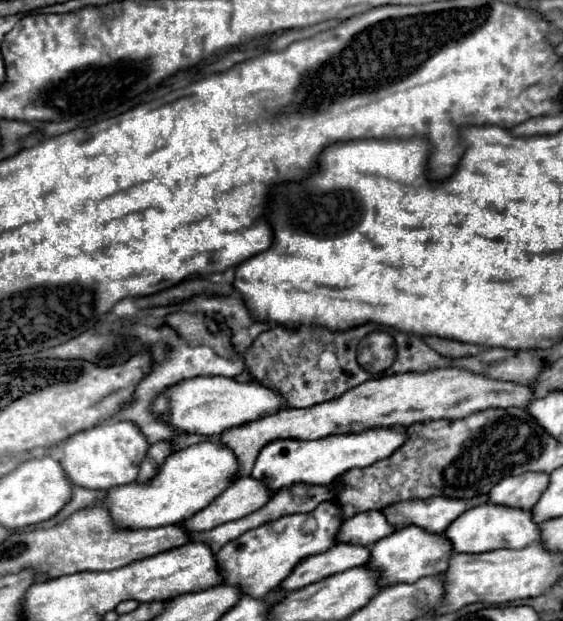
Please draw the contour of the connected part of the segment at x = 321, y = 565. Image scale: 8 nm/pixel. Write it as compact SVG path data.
M333 544L329 550L301 560L293 568L293 572L275 590L285 590L285 592L299 590L327 576L333 576L337 572L343 572L355 566L363 566L363 562L367 562L367 550L369 546Z

